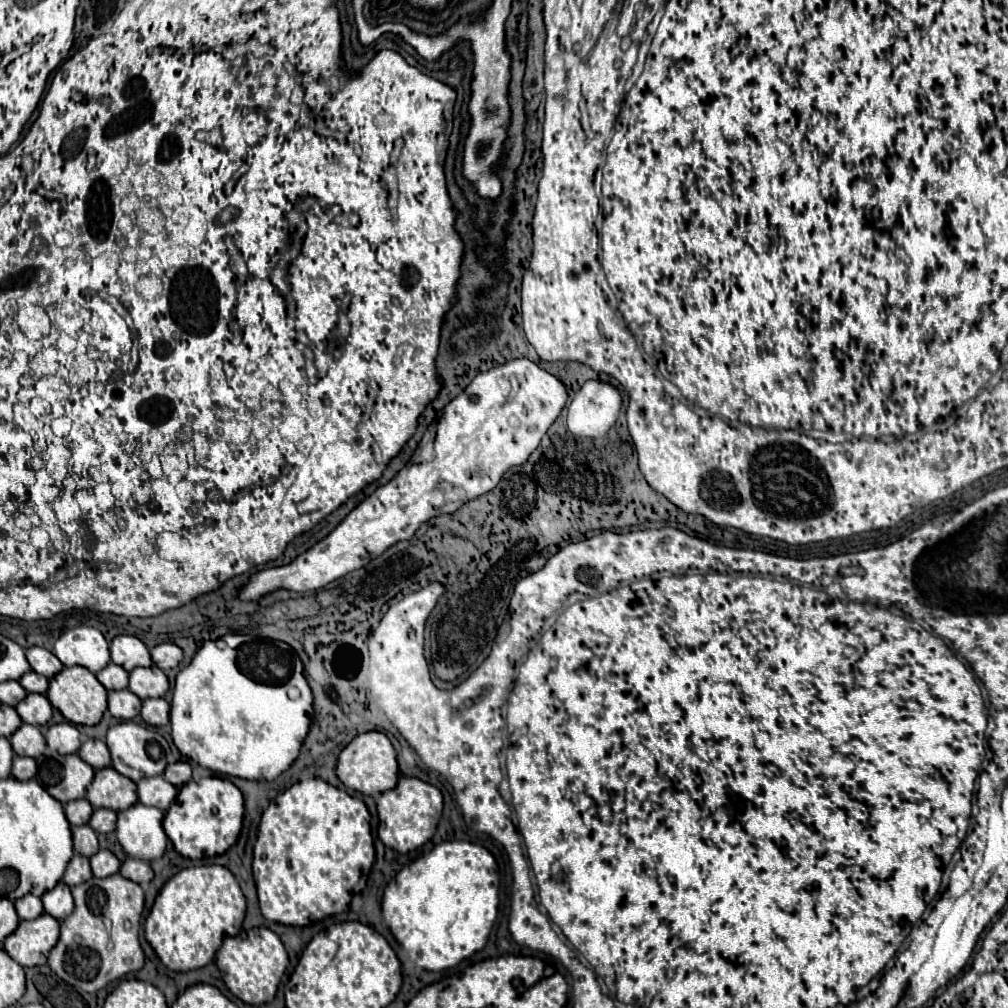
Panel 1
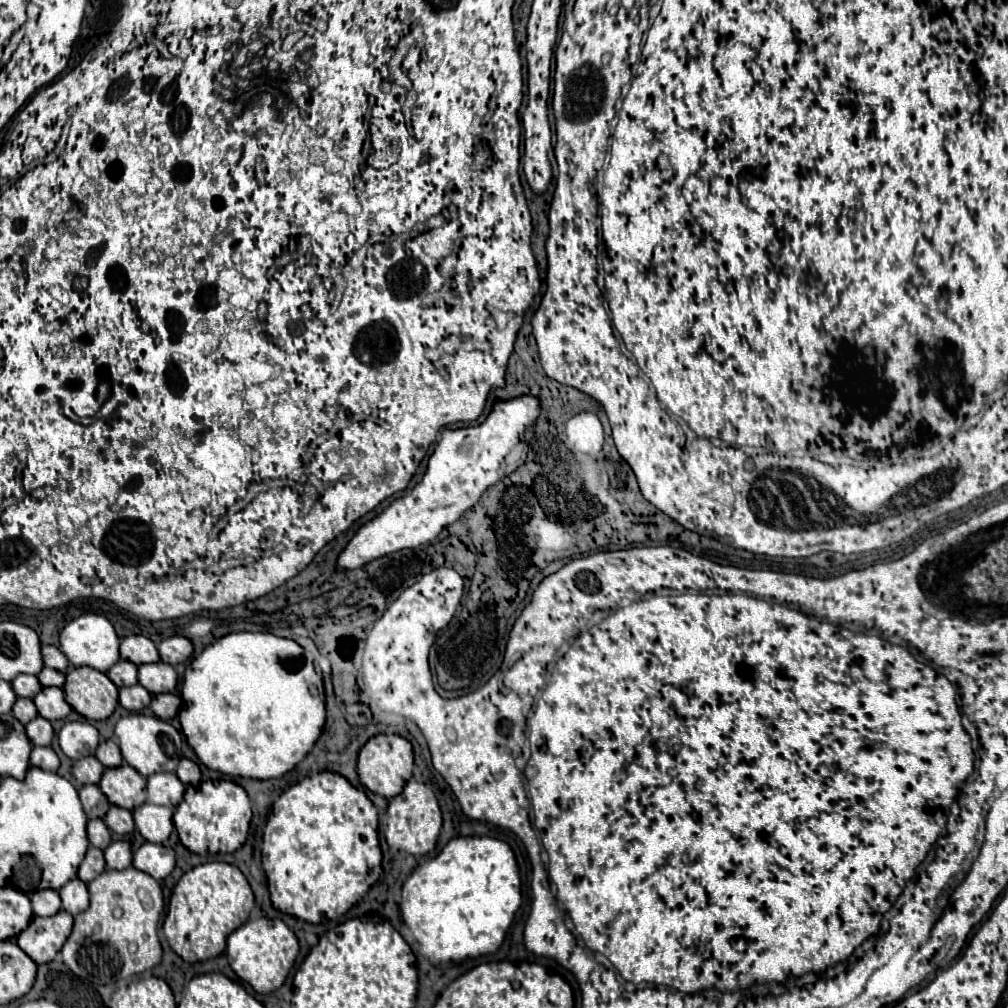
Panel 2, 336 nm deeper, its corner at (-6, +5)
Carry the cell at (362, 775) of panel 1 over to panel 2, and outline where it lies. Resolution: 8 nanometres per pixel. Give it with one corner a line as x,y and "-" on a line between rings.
376,734
372,736
358,754
358,778
374,794
384,798
394,798
404,790
404,784
412,778
412,744
396,734

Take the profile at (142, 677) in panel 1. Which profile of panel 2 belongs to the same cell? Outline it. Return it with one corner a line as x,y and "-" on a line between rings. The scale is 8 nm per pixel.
166,662
156,664
142,664
138,666
138,682
148,688
150,694
162,694
162,692
174,692
178,684
176,670

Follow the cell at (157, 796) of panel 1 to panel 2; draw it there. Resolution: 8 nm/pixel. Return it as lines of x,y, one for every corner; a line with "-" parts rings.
172,772
152,774
148,778
146,790
148,790
148,802
170,808
176,808
176,804
184,796
184,784
180,784
180,780
176,780
176,774

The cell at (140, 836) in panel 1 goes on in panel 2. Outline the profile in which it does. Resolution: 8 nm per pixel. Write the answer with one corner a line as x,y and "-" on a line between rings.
142,804
140,808
132,810
136,830
142,834
144,840
152,844
164,844
174,830
172,824
172,808
156,806
156,804

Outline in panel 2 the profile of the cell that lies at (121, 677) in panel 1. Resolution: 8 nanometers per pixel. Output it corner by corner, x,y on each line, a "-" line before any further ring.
118,660
106,674
118,688
138,684
138,666
128,660

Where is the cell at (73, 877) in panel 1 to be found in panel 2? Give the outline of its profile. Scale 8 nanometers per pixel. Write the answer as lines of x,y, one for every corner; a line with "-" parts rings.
90,846
88,852
86,852
86,858
82,860
82,864
78,868
78,878
84,880
84,882
90,882
90,880
94,880
104,870
106,870
106,864
104,864
102,850

